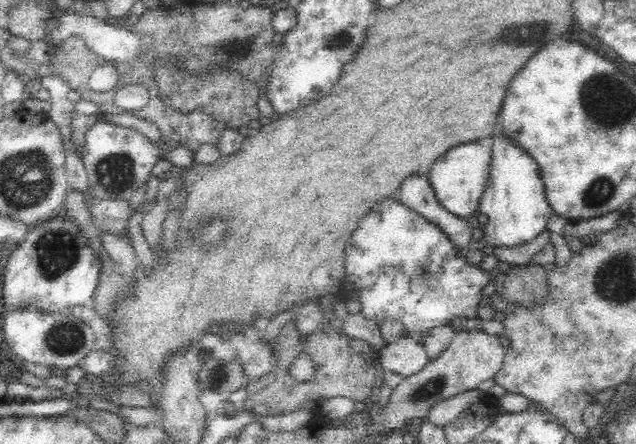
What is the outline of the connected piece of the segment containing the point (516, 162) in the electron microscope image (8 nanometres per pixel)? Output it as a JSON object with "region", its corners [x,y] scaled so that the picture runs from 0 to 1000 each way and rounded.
{"region":[[[792,295],[780,309],[774,304],[774,311],[769,403],[752,471],[752,480],[761,480],[769,491],[759,514],[758,538],[778,556],[803,559],[846,534],[860,516],[869,475],[843,358],[821,336],[811,313],[792,302]]]}

